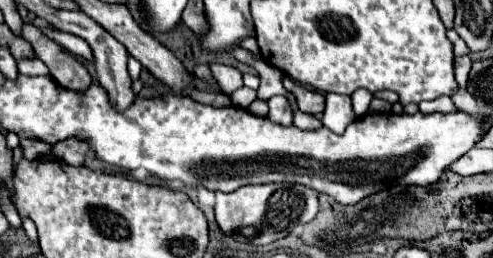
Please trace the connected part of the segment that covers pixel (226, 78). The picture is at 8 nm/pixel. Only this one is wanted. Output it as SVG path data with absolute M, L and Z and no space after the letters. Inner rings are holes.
M211 64L211 72L213 72L213 78L219 82L219 86L225 94L233 94L237 88L243 86L243 74L233 66Z

